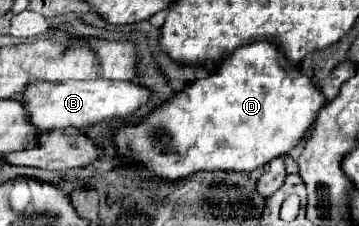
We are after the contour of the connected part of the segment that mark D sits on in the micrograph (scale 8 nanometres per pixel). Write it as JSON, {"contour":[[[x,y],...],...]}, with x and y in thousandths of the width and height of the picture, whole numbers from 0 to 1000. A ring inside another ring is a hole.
{"contour":[[[705,186],[660,212],[599,327],[543,354],[382,558],[331,566],[315,611],[331,681],[370,699],[387,735],[409,735],[415,761],[426,752],[426,770],[454,796],[499,796],[549,752],[699,761],[749,726],[760,699],[811,673],[872,558],[900,469],[905,434],[866,336],[844,327],[833,292],[794,274],[794,239],[783,239],[772,204],[749,204],[749,186]]]}

